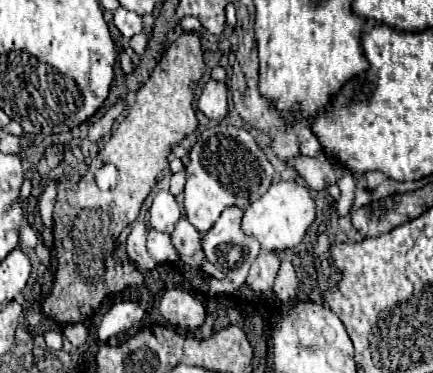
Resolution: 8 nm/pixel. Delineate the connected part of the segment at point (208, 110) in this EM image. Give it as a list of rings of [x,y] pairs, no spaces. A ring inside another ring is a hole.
[[[210,79],[200,97],[198,97],[198,109],[208,117],[208,119],[216,119],[220,121],[224,115],[226,115],[226,109],[228,109],[228,87],[224,81],[216,81],[216,79]]]

